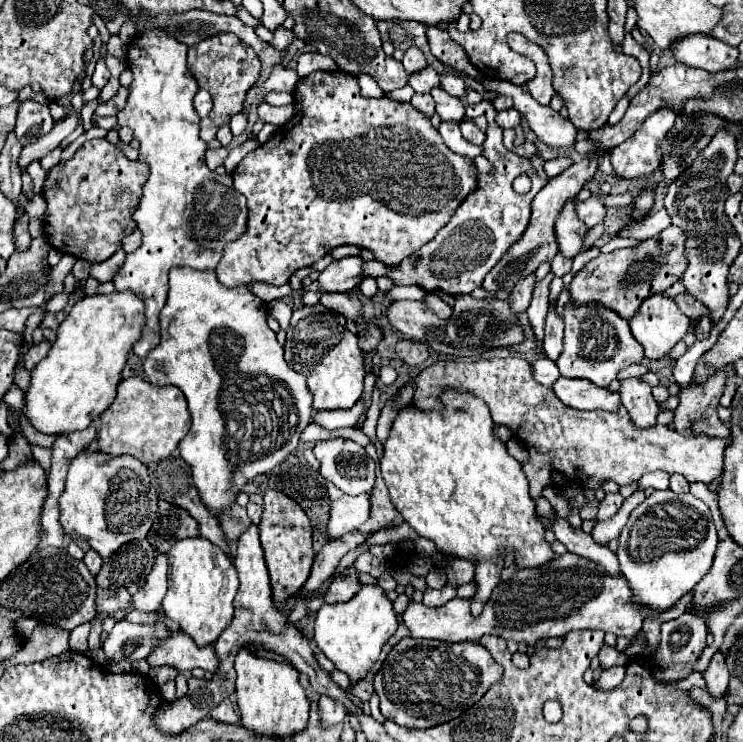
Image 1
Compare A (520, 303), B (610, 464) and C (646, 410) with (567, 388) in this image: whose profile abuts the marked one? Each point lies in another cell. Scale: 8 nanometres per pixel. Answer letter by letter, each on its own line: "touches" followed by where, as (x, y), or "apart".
A: apart
B: touches (581, 409)
C: touches (620, 398)

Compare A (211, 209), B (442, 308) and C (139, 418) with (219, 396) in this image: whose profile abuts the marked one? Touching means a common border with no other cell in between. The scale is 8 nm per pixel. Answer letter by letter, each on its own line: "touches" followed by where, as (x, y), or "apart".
A: touches (166, 299)
B: apart
C: touches (185, 403)

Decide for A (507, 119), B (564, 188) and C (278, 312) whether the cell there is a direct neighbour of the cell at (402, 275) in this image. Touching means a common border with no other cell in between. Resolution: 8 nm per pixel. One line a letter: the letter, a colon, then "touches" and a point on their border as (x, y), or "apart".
A: touches (496, 122)
B: touches (517, 238)
C: apart

